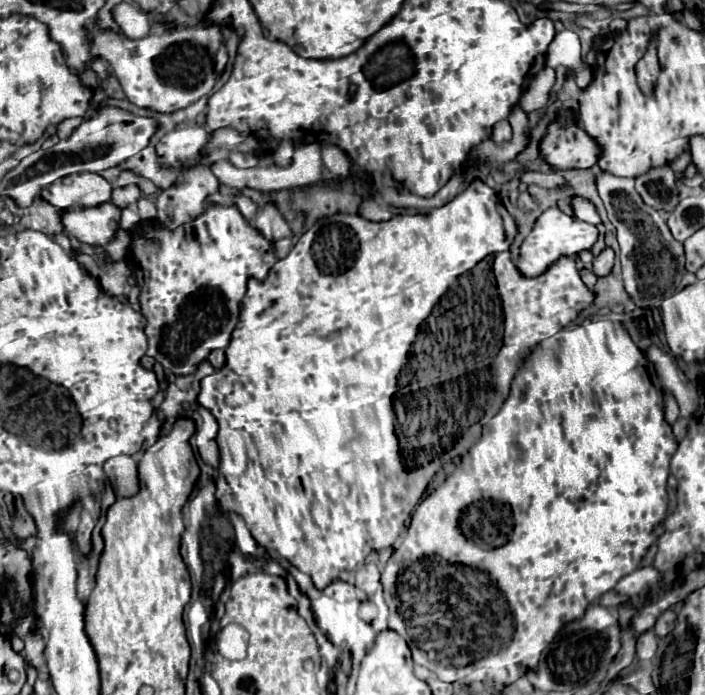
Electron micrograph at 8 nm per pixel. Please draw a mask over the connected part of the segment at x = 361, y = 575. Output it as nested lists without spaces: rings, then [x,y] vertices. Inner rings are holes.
[[[374,563],[362,565],[355,574],[356,587],[364,589],[366,595],[374,595],[376,589],[380,587],[380,573]]]

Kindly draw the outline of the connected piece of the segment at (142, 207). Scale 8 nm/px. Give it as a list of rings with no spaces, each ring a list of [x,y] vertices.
[[[142,196],[136,204],[137,209],[141,211],[142,220],[152,220],[156,218],[157,209],[155,204],[148,200],[145,196]]]

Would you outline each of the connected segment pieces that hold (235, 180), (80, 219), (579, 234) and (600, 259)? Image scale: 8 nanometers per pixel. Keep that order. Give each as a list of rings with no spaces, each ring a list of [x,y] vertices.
[[[304,141],[296,144],[296,153],[292,157],[292,163],[286,165],[286,167],[280,167],[280,165],[274,165],[274,163],[260,163],[258,167],[252,167],[252,169],[240,169],[240,167],[234,167],[228,159],[224,159],[224,161],[218,161],[216,165],[212,165],[212,171],[220,179],[222,185],[232,187],[232,189],[234,187],[236,189],[250,187],[250,189],[258,189],[258,191],[280,191],[280,189],[294,189],[294,187],[306,187],[306,185],[318,183],[322,179],[320,145]]]
[[[112,203],[88,209],[68,209],[62,215],[66,233],[92,247],[106,247],[116,237],[116,231],[120,229],[118,219],[120,209]]]
[[[550,207],[538,217],[532,231],[522,241],[522,245],[520,245],[520,261],[518,261],[516,267],[520,269],[520,273],[524,277],[538,277],[540,273],[548,271],[560,257],[576,259],[580,251],[584,251],[584,249],[590,251],[596,241],[598,241],[598,227],[596,225],[580,221],[578,217],[566,215],[558,207]]]
[[[606,247],[598,257],[594,257],[594,269],[592,271],[596,277],[606,277],[612,271],[612,265],[614,265],[614,251]]]

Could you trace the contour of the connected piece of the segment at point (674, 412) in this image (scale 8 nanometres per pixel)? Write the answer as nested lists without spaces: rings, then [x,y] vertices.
[[[664,393],[664,411],[666,411],[666,421],[670,425],[674,425],[678,415],[680,415],[680,409],[678,409],[678,403],[676,403],[672,393]]]

